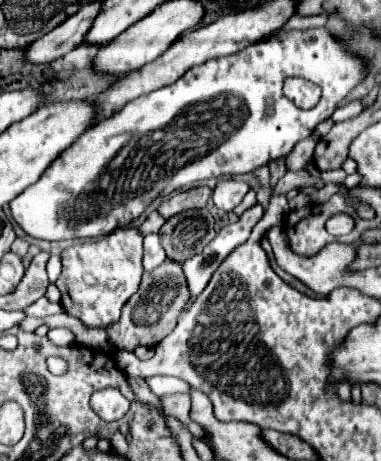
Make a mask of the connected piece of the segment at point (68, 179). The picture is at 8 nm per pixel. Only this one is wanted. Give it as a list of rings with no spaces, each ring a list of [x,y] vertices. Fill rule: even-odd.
[[[318,27],[318,29],[308,29],[308,31],[280,31],[278,35],[272,35],[268,39],[262,39],[234,55],[228,55],[228,57],[218,57],[218,59],[212,59],[212,61],[206,61],[202,65],[196,65],[192,69],[188,69],[176,83],[172,85],[166,85],[162,89],[156,89],[148,95],[142,95],[138,99],[134,99],[132,103],[128,103],[122,111],[114,113],[112,117],[96,123],[94,127],[90,127],[88,131],[84,131],[66,151],[62,151],[52,163],[50,167],[44,171],[44,175],[34,183],[30,185],[24,193],[20,193],[22,197],[18,199],[18,223],[22,227],[22,231],[34,239],[46,239],[46,241],[64,241],[64,239],[88,239],[88,237],[102,237],[102,235],[108,235],[112,233],[116,227],[126,227],[130,221],[134,221],[146,207],[148,203],[152,203],[156,197],[160,195],[168,195],[180,187],[188,187],[188,185],[194,185],[194,183],[200,183],[200,181],[206,181],[206,179],[212,179],[212,177],[232,177],[232,175],[242,175],[242,173],[250,173],[254,171],[256,167],[260,165],[266,165],[278,157],[286,157],[292,147],[296,145],[296,141],[312,135],[312,131],[316,129],[316,125],[324,119],[328,119],[334,109],[342,103],[342,99],[346,97],[346,93],[350,89],[354,89],[360,79],[362,79],[362,61],[360,59],[354,59],[352,55],[344,53],[342,47],[334,41],[334,37],[330,35],[328,29],[324,27]],[[292,75],[310,75],[312,77],[312,83],[316,83],[320,89],[322,89],[322,99],[318,101],[316,107],[304,111],[300,107],[296,107],[292,101],[288,101],[284,95],[282,95],[282,83],[286,77],[292,77]]]

